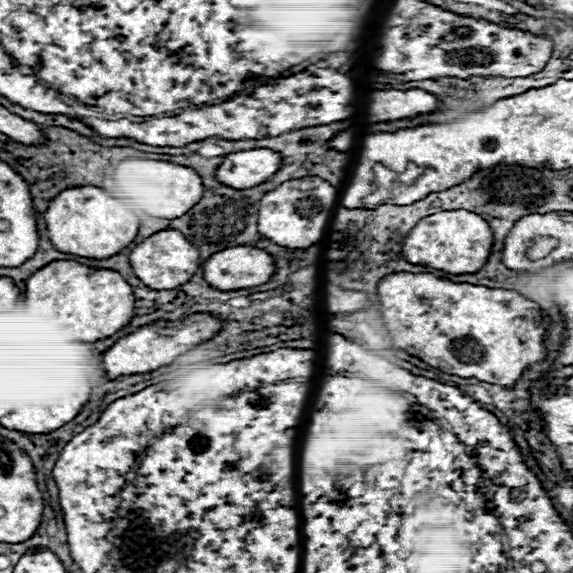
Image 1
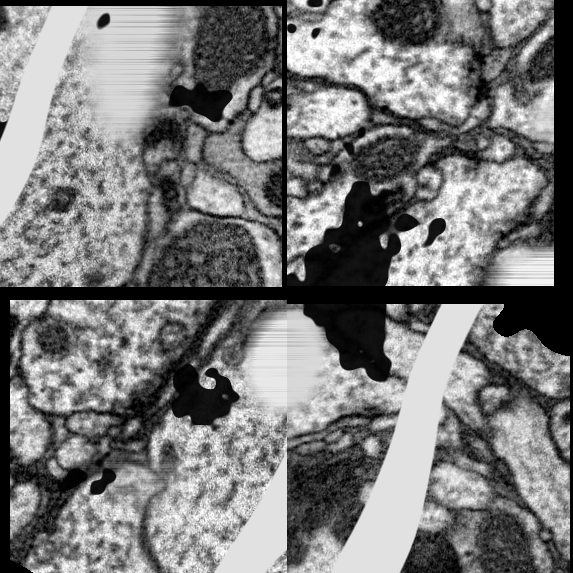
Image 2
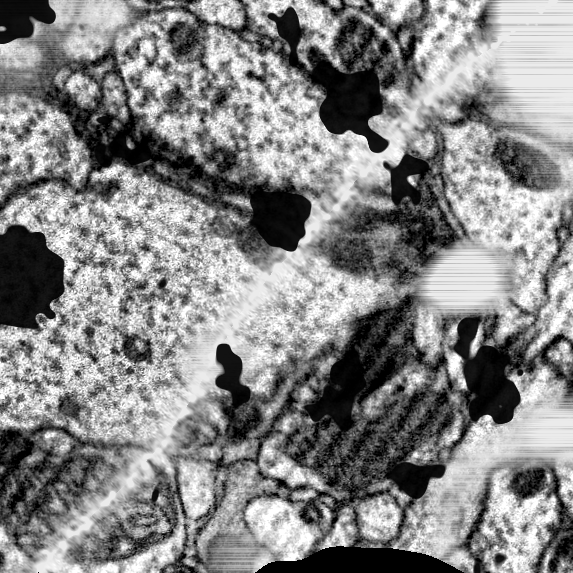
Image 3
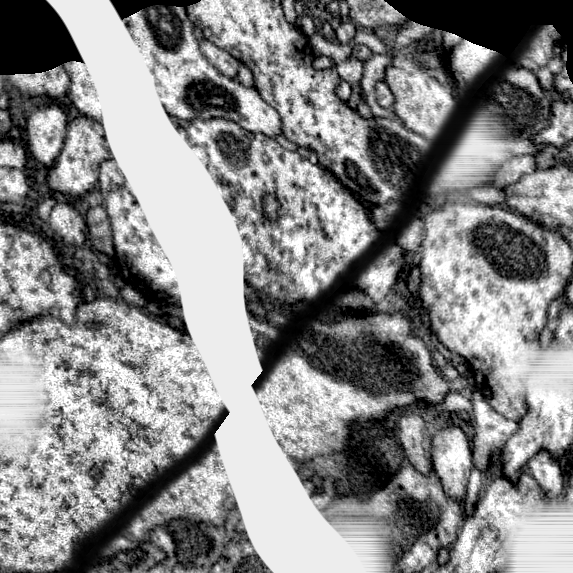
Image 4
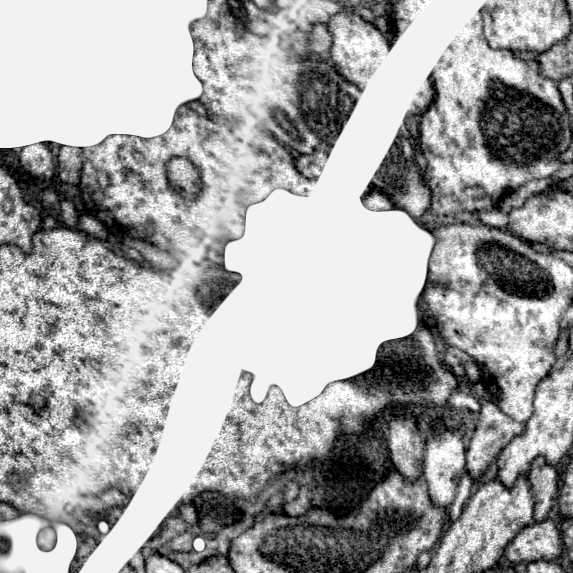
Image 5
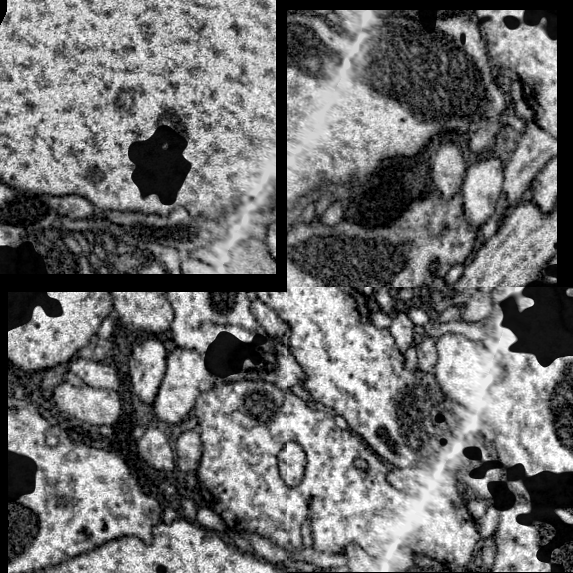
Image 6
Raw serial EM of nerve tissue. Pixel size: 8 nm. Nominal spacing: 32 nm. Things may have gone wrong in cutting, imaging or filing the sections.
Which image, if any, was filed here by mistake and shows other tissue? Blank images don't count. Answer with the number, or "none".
1

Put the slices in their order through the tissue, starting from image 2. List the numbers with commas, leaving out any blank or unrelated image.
2, 3, 4, 5, 6

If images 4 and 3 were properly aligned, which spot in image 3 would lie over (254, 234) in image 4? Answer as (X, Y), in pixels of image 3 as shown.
(201, 123)

